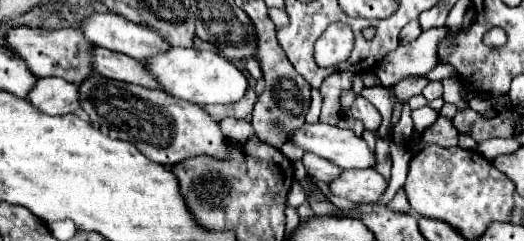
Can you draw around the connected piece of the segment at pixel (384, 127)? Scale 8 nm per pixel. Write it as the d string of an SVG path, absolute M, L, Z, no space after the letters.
M370 87L370 89L364 89L362 93L360 93L362 97L366 97L378 111L380 111L380 115L382 115L382 125L380 125L380 129L376 131L378 133L378 137L384 137L384 135L390 135L390 131L388 131L388 127L390 127L390 117L392 117L392 107L394 107L394 99L396 99L396 95L394 95L394 91L392 89L386 89L386 87Z

